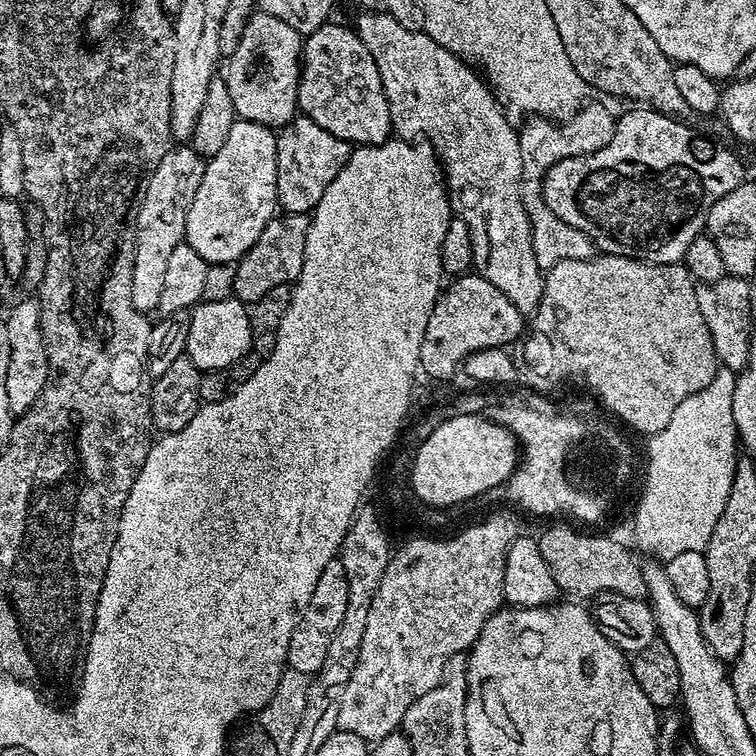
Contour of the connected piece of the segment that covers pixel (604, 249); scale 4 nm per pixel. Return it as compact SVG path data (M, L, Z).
M632 106L629 112L619 113L614 138L610 138L610 142L606 142L606 146L602 146L602 150L594 150L585 156L564 158L562 162L550 166L550 170L542 181L542 195L546 206L558 218L562 218L562 222L566 222L566 226L574 226L574 230L582 230L582 234L586 234L586 238L590 238L592 245L601 253L609 256L629 256L635 260L648 260L652 264L681 263L690 242L694 242L694 238L705 231L706 217L710 206L714 206L714 202L718 202L718 198L730 194L730 190L734 190L746 180L743 162L730 149L723 148L722 145L715 144L714 141L707 140L704 136L699 136L694 129L687 128L684 123L683 119L667 116L665 112L658 112L647 106Z

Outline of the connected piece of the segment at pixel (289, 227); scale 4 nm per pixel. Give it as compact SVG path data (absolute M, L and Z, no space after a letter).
M280 214L262 230L258 242L235 265L235 299L251 306L257 304L274 286L291 285L300 276L306 254L309 217L304 214Z

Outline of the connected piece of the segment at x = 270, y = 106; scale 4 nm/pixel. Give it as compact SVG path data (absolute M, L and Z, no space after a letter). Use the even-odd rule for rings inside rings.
M265 12L253 14L242 30L238 50L234 50L234 54L226 60L228 93L237 117L266 124L273 130L290 123L298 112L296 99L301 63L301 33Z

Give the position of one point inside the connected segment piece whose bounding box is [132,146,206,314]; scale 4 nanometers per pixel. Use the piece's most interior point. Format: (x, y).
(161, 222)

